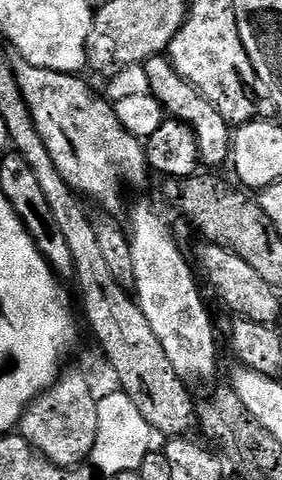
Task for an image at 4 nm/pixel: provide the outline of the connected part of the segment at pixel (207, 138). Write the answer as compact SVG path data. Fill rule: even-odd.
M153 57L143 63L143 67L145 76L149 76L150 94L163 105L164 111L170 117L177 119L178 122L184 122L194 132L200 163L207 168L215 168L211 166L219 166L223 161L226 163L231 152L233 130L223 119L221 112L217 112L217 108L213 108L213 104L209 104L209 100L200 90L193 88L187 80L180 76L177 68L173 68L170 57Z

